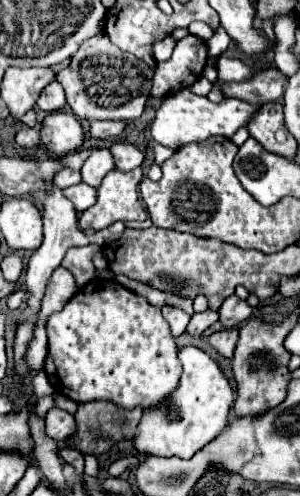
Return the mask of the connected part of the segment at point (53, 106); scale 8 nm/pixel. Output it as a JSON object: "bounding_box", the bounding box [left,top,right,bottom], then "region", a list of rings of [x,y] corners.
{"bounding_box":[36,80,66,112],"region":[[[54,80],[52,84],[48,84],[44,88],[44,92],[40,94],[36,106],[44,112],[56,112],[56,110],[62,110],[66,106],[66,98],[64,98],[64,90],[62,86]]]}

